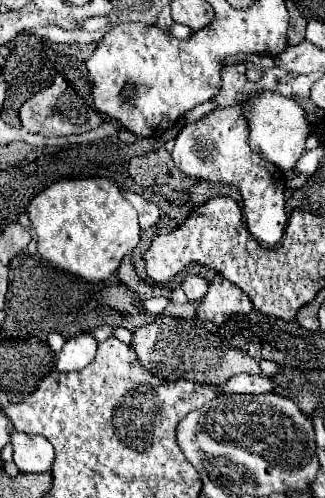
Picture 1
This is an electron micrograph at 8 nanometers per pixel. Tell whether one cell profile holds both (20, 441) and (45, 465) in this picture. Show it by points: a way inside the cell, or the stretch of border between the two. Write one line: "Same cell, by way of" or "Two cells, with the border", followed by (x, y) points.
Same cell, by way of (44, 465)

